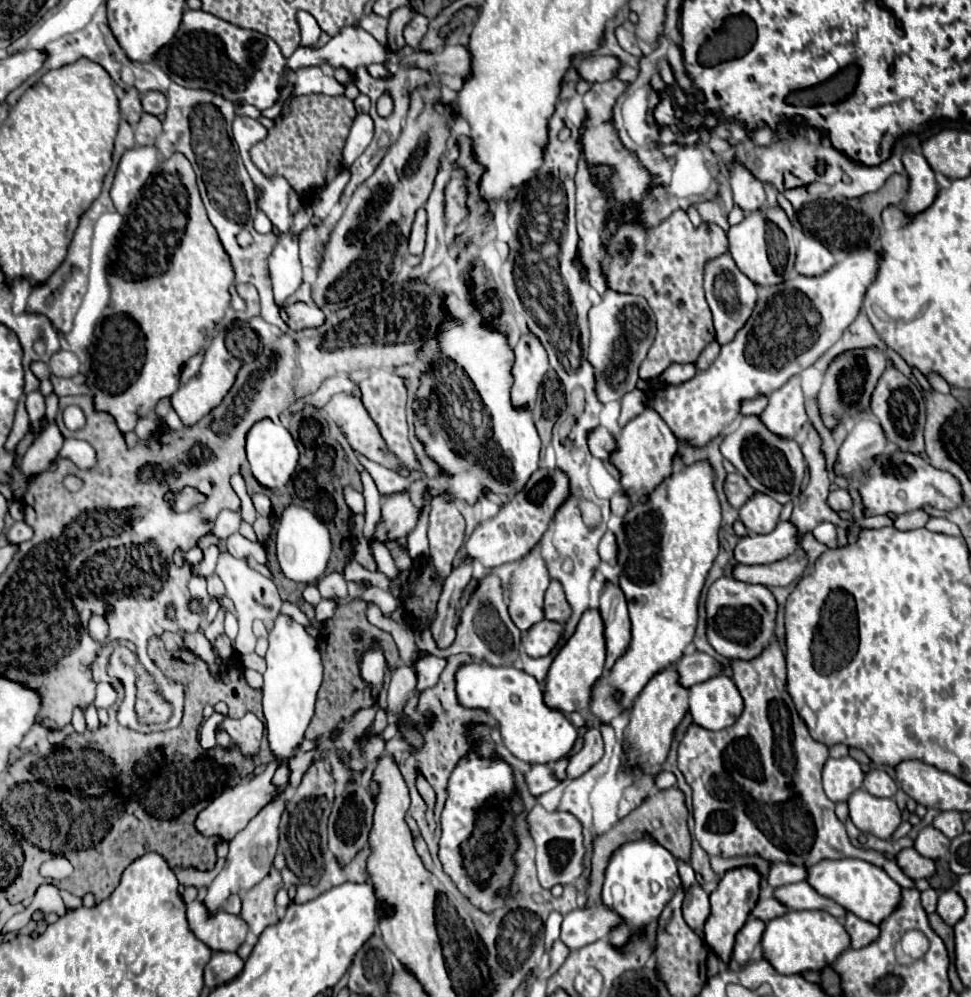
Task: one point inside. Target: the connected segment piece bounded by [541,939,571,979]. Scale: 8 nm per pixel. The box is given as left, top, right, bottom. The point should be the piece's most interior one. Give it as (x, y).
(558, 954)

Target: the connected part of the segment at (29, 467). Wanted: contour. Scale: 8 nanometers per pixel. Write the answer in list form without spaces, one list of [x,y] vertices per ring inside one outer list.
[[[47,425],[47,429],[31,443],[27,453],[21,459],[21,469],[27,477],[33,477],[45,471],[51,461],[57,459],[61,445],[59,445],[59,429],[57,425]]]

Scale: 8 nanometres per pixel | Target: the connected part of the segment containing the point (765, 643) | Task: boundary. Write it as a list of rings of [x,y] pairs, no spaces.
[[[733,577],[717,579],[707,593],[707,639],[727,659],[749,661],[775,641],[777,599],[765,585],[741,583]]]

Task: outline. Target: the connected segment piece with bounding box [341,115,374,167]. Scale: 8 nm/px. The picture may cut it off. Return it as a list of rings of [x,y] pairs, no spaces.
[[[359,115],[355,121],[357,123],[353,123],[351,133],[347,137],[347,145],[343,149],[343,163],[341,163],[343,167],[351,165],[367,149],[367,145],[374,137],[374,122],[369,115]]]

